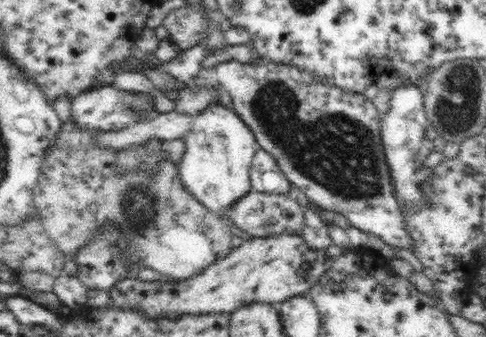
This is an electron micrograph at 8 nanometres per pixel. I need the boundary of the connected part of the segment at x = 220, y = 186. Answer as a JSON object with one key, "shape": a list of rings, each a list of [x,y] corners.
{"shape":[[[212,104],[194,116],[190,131],[177,147],[179,175],[186,190],[233,229],[235,225],[223,213],[237,199],[250,192],[250,167],[259,148],[251,128],[234,110],[221,104]]]}

